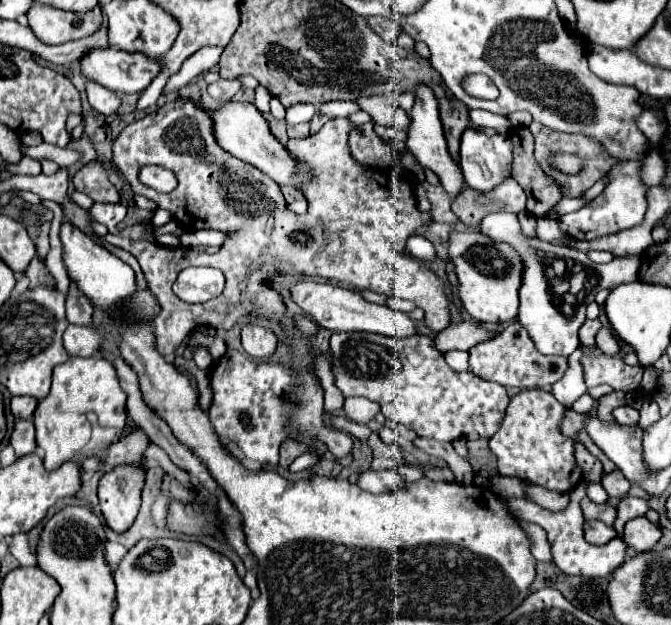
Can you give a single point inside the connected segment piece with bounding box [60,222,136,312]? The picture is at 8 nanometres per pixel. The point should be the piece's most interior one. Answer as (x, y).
(106, 280)

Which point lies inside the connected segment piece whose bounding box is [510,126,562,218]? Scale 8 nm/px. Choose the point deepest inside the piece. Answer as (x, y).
(526, 171)

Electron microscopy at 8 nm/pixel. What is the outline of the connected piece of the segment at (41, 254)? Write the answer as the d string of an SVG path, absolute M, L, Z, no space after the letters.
M51 221L42 224L40 227L39 237L36 242L37 256L43 260L46 259L50 248L49 231L51 228Z

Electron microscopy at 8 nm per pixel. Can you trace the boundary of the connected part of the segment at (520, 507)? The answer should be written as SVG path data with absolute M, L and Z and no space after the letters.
M476 476L474 478L474 484L478 484L478 486L482 486L482 488L486 488L486 490L492 490L502 502L504 502L504 506L514 514L514 516L518 516L518 518L524 518L524 520L528 520L528 522L536 522L536 524L540 524L546 532L548 532L548 542L550 542L550 546L552 546L552 560L554 560L554 564L564 572L564 574L574 574L574 576L586 576L586 578L608 578L612 572L614 572L614 568L618 568L618 564L622 564L624 562L624 558L626 558L626 542L620 538L620 536L616 536L616 538L612 538L608 544L602 544L602 546L592 546L592 544L588 544L586 540L584 540L584 532L582 532L582 514L580 514L580 494L586 494L584 492L584 486L580 484L578 488L574 488L574 492L570 492L570 504L568 504L568 508L566 510L562 510L562 512L548 512L548 510L544 510L544 508L540 508L540 506L536 506L534 502L526 502L524 498L508 498L508 496L504 496L504 494L500 494L494 486L492 486L492 482L490 482L490 478L484 478L484 476Z

